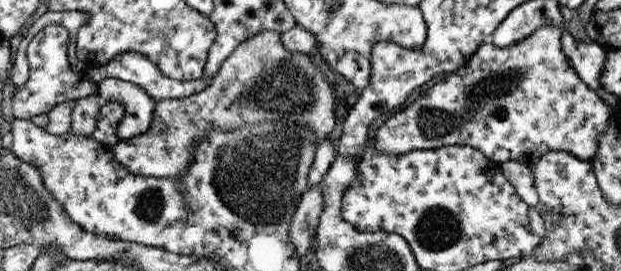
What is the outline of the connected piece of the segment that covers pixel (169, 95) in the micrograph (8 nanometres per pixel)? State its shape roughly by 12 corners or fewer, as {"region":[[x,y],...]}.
{"region":[[128,52],[104,66],[87,66],[95,84],[130,81],[156,99],[204,91],[211,79],[169,79],[148,57]]}

